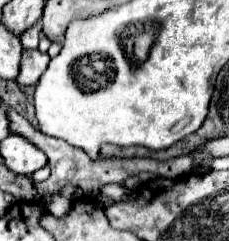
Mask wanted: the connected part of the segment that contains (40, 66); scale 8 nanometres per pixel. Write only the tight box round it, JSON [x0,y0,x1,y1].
[17,50,49,88]

